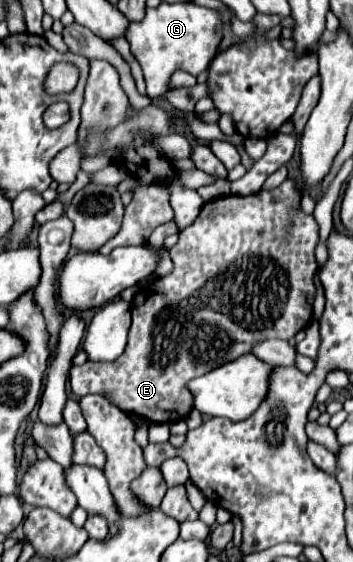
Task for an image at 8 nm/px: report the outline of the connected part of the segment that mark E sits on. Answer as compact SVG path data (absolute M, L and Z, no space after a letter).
M285 179L279 187L275 189L261 189L259 193L255 195L225 195L225 197L217 197L209 203L203 205L199 217L195 219L193 225L189 225L187 229L183 229L179 233L179 241L175 247L169 249L169 255L173 257L173 263L175 263L175 271L169 275L169 277L161 277L161 279L155 279L151 285L147 285L145 289L145 295L143 295L143 289L135 295L135 301L131 305L131 313L133 313L133 323L131 323L131 331L129 331L129 343L127 343L127 349L125 353L119 357L119 361L111 363L111 365L91 365L91 361L87 361L85 365L81 367L71 367L69 371L69 377L71 377L71 391L77 395L77 397L85 397L89 393L109 393L113 403L119 405L123 411L127 413L135 413L139 417L145 417L149 421L155 421L155 423L173 423L175 419L185 419L187 413L195 407L193 403L193 395L191 391L187 389L187 383L195 377L201 377L225 363L231 363L235 361L237 357L243 357L243 355L249 355L253 351L253 347L261 341L267 341L267 339L293 339L301 329L307 327L307 323L311 321L311 315L313 315L313 299L315 299L315 293L317 293L317 287L313 283L313 275L317 271L317 259L315 259L315 247L319 243L319 225L315 221L313 215L307 215L303 213L301 209L301 189L297 187L297 181L295 179Z

